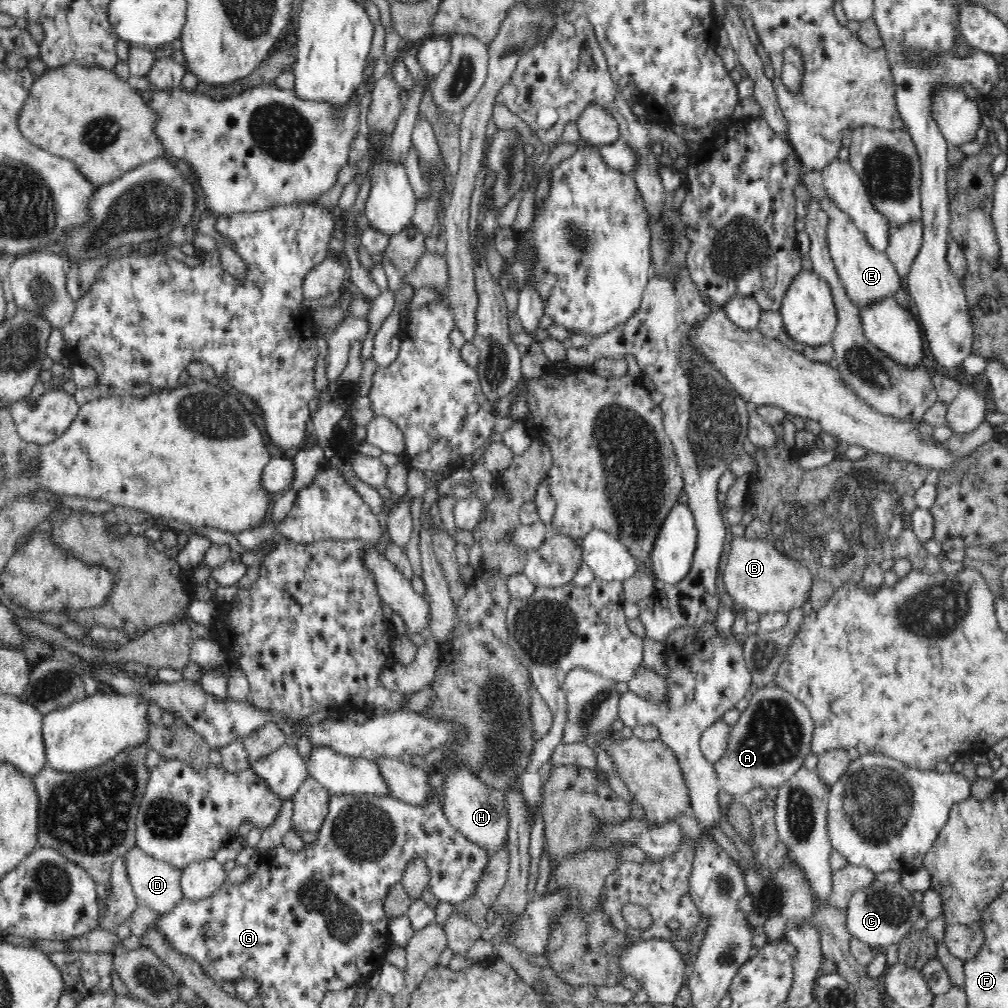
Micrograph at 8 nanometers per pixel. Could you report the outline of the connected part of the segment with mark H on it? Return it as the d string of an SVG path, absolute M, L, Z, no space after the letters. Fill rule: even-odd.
M448 770L444 780L444 814L453 827L458 829L468 840L482 844L490 851L490 856L502 848L507 840L508 811L504 794L499 790L484 784L474 773L469 770Z

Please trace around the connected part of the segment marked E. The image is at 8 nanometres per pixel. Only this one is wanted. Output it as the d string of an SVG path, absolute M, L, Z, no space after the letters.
M826 196L817 201L817 208L828 215L828 224L825 225L825 242L828 243L829 255L852 304L857 307L876 301L880 297L894 297L901 288L902 277L897 273L896 267L885 252L872 249L868 239L852 222L851 216L839 208L831 197Z

